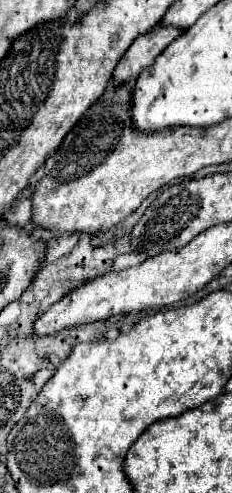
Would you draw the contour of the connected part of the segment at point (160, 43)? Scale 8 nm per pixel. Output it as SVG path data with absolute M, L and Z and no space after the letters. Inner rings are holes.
M161 26L161 30L151 30L139 36L129 50L123 54L121 62L115 68L115 82L121 84L131 76L139 76L141 70L151 66L155 58L181 34L183 30L173 30L173 26Z

